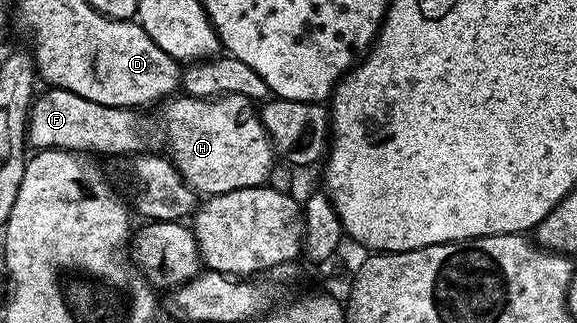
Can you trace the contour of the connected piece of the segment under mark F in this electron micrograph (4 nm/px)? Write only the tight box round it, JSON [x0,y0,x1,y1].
[25,87,143,156]

